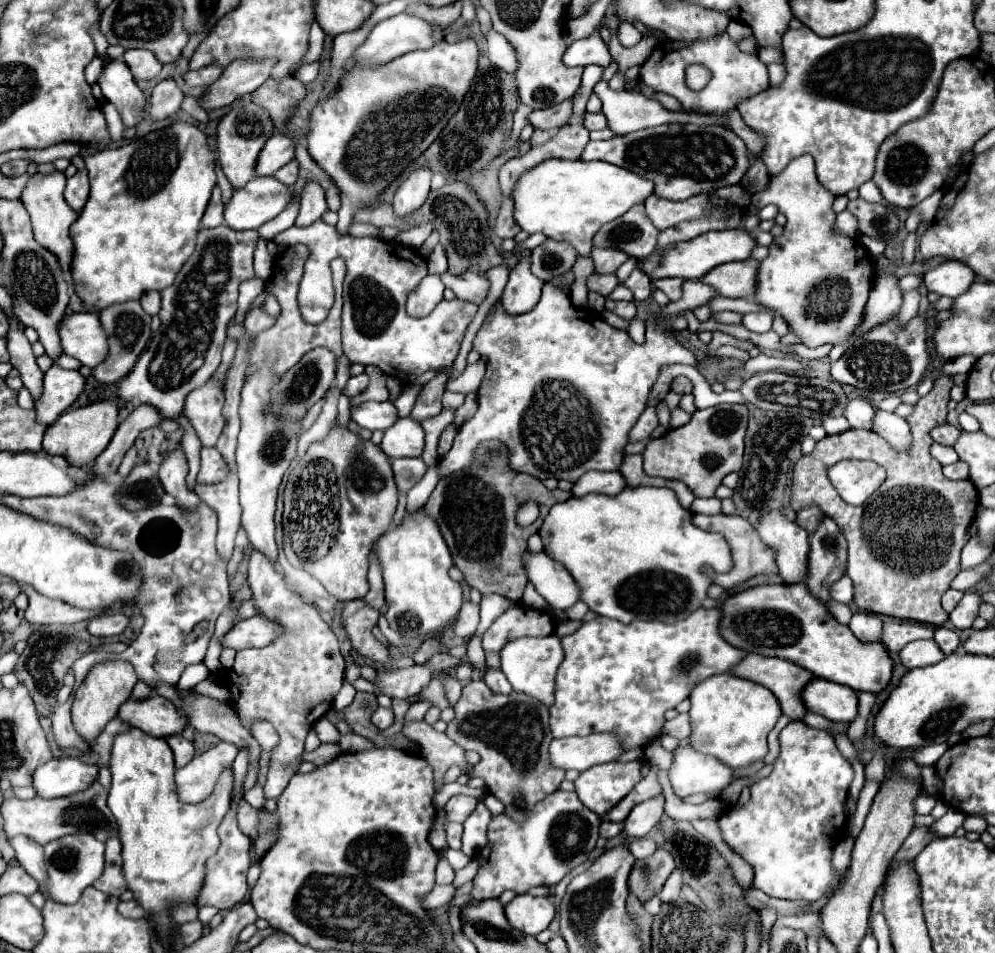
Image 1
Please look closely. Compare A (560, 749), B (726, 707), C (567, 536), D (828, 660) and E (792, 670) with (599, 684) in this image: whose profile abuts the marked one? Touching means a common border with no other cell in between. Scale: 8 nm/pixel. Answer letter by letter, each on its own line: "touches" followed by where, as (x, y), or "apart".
A: touches (613, 734)
B: touches (705, 679)
C: touches (648, 620)
D: touches (727, 639)
E: touches (739, 663)

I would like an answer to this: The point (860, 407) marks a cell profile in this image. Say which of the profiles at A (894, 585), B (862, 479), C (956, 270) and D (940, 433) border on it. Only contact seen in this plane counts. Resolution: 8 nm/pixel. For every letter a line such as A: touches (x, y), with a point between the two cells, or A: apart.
A: touches (860, 428)
B: apart
C: apart
D: apart

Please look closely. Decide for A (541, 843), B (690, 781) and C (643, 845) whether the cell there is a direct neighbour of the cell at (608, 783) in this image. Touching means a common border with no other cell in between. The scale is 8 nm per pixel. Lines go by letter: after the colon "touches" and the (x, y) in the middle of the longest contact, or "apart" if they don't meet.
A: touches (585, 805)
B: apart
C: apart

